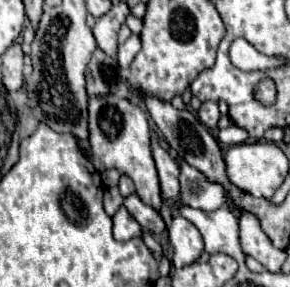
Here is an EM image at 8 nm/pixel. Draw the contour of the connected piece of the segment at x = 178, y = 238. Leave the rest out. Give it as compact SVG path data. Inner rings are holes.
M181 215L173 217L173 223L169 227L169 241L173 247L175 267L191 265L203 251L203 237L199 235L199 229Z

